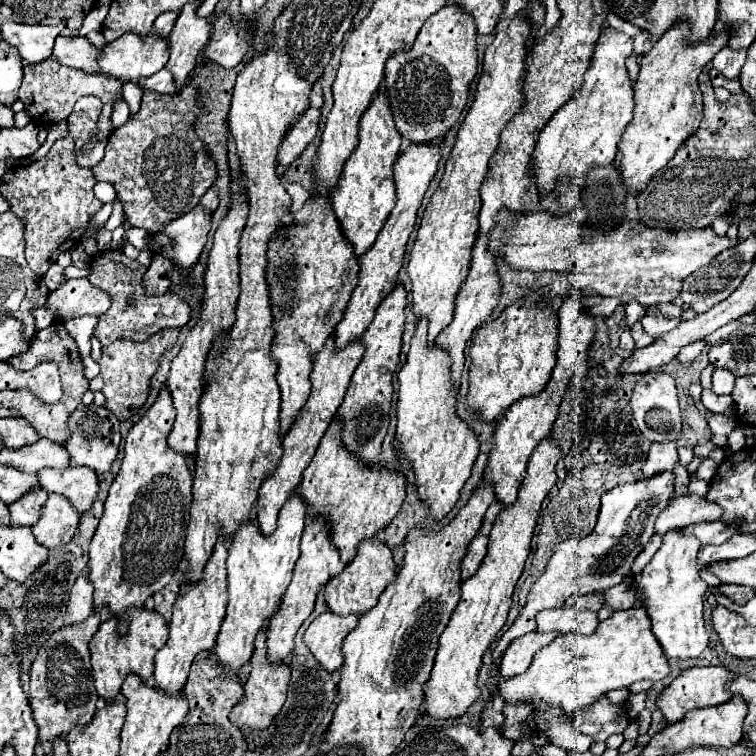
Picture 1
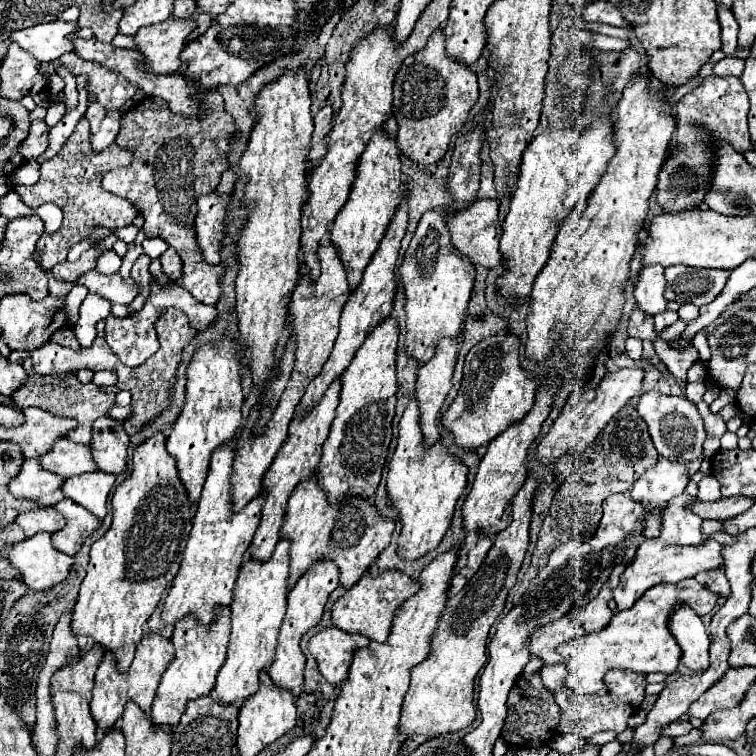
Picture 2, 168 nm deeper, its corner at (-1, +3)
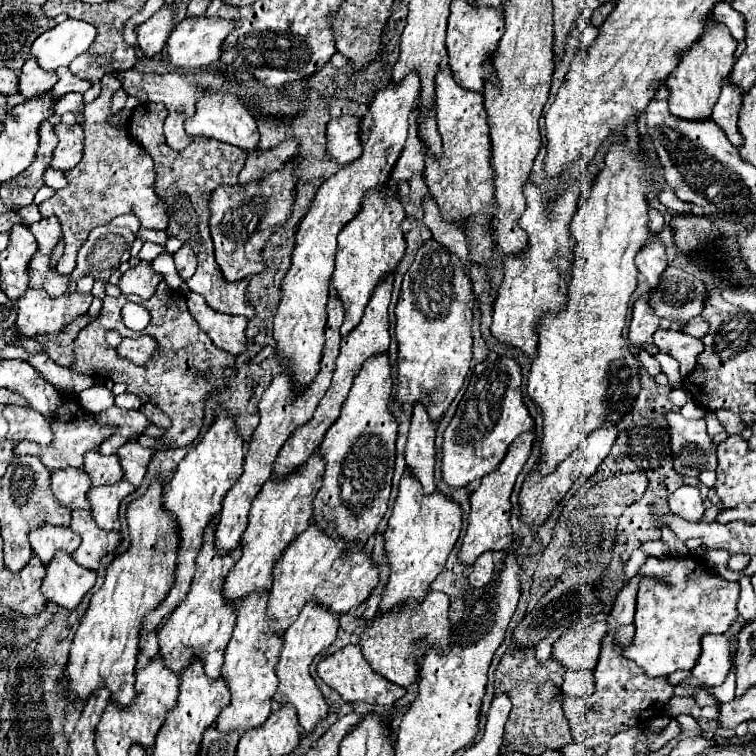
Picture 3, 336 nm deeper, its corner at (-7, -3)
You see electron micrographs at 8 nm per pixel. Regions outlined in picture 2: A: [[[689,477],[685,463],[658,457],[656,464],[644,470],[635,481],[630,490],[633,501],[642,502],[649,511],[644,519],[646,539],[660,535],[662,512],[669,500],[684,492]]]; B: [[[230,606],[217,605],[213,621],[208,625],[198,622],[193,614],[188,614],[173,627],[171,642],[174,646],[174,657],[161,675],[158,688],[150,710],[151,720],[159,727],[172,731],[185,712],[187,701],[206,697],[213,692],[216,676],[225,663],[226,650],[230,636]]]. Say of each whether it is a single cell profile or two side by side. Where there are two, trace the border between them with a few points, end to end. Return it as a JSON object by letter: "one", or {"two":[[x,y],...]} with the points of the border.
{"A":"one","B":"one"}

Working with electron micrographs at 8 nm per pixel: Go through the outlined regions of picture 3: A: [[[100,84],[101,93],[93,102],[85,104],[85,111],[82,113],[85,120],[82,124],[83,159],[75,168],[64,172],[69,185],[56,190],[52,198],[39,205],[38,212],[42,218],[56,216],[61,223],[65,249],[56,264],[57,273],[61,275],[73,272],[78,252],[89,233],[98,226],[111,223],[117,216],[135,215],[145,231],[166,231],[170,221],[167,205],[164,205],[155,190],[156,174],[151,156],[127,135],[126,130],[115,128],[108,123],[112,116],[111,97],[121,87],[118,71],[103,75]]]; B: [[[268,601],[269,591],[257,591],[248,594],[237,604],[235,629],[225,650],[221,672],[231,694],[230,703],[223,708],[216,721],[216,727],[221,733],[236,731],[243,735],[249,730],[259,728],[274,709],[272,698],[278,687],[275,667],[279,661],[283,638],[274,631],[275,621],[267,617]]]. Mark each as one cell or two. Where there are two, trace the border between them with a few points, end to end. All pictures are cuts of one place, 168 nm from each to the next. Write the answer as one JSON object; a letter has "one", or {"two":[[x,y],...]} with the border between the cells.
{"A":"one","B":"one"}

